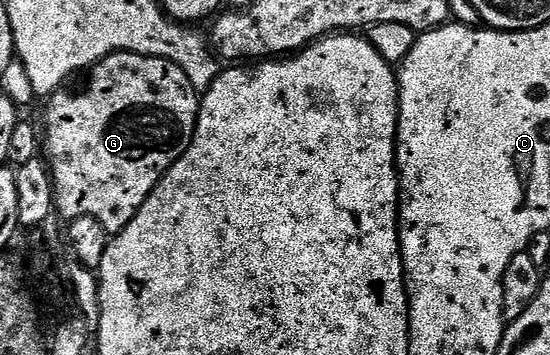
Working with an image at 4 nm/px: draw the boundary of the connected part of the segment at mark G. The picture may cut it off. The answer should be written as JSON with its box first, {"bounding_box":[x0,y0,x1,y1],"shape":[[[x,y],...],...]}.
{"bounding_box":[47,53,199,235],"shape":[[[112,53],[93,66],[88,74],[89,86],[82,93],[65,93],[58,91],[48,98],[49,105],[49,137],[47,133],[48,164],[53,174],[53,198],[57,201],[56,212],[61,213],[70,222],[80,217],[95,217],[103,223],[103,227],[110,235],[124,234],[132,226],[135,215],[146,205],[149,198],[157,192],[157,185],[164,181],[166,173],[188,154],[191,143],[197,136],[197,110],[199,108],[199,93],[193,88],[187,75],[178,67],[176,61],[169,61],[166,57],[144,57],[138,53]]]}

